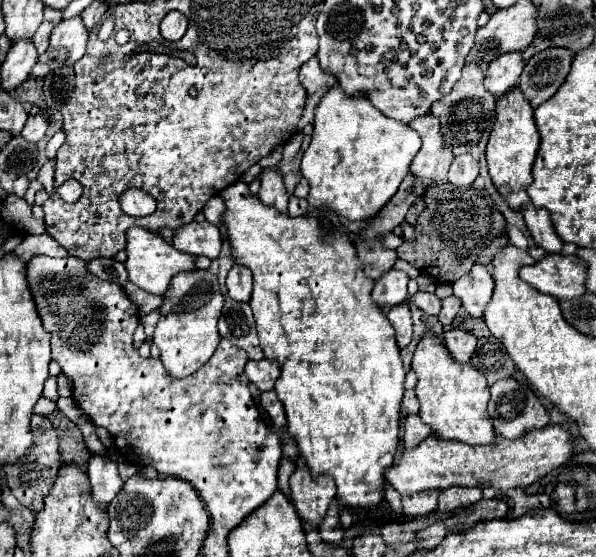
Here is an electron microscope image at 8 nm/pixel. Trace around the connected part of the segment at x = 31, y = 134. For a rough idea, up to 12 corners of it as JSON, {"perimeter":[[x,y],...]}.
{"perimeter":[[29,116],[21,136],[37,144],[45,136],[47,120]]}

